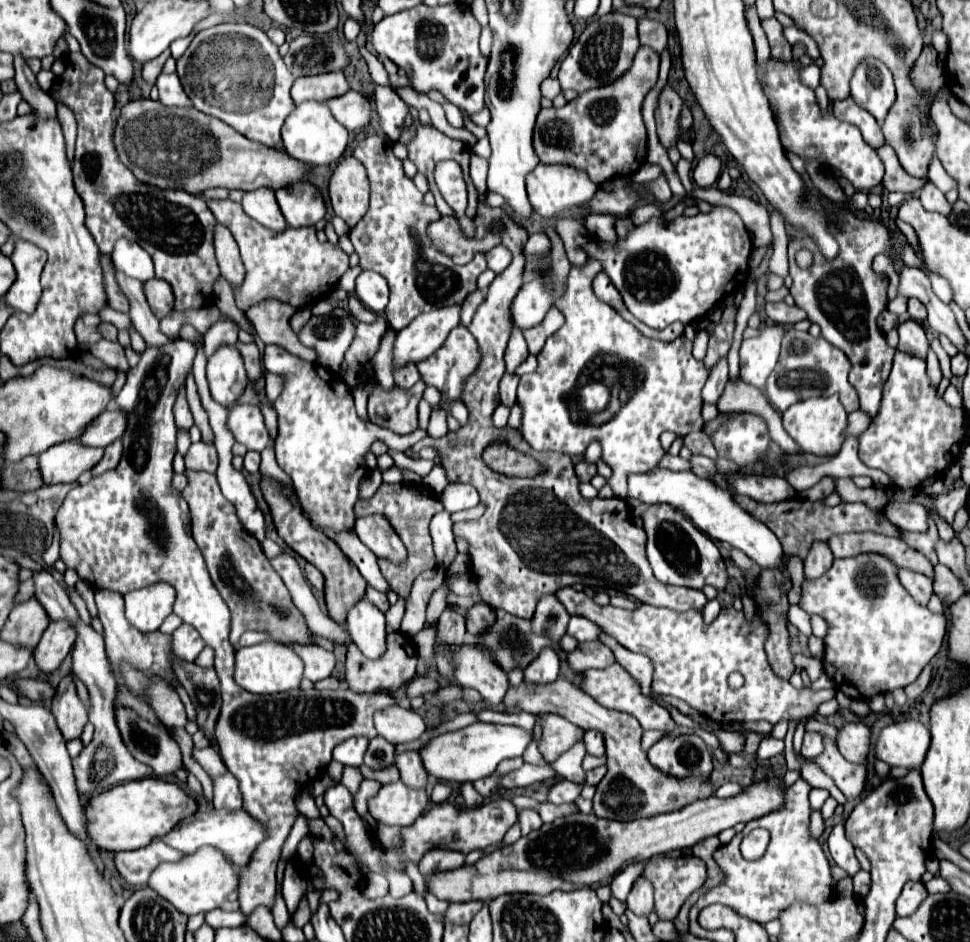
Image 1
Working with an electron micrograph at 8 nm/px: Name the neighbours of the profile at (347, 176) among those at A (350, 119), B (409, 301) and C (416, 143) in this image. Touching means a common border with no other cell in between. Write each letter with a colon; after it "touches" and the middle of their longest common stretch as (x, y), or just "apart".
A: apart
B: touches (368, 187)
C: apart

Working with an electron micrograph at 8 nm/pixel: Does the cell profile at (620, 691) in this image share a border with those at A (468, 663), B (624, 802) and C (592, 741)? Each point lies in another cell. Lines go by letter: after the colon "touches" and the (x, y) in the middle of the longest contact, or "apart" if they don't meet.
A: apart
B: touches (608, 707)
C: apart

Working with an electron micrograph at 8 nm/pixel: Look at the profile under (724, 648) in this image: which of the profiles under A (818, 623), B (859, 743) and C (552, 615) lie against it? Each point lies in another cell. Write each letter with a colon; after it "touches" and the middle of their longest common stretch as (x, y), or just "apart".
A: apart
B: apart
C: touches (562, 604)

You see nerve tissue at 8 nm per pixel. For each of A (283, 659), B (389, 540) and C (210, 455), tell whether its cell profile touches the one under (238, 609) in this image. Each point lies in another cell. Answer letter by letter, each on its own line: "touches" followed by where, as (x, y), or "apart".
A: touches (280, 643)
B: apart
C: touches (201, 470)

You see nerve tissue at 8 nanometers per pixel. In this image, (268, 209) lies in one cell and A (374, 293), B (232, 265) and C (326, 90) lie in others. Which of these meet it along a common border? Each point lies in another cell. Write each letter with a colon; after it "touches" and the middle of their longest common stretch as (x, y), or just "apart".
A: apart
B: apart
C: apart

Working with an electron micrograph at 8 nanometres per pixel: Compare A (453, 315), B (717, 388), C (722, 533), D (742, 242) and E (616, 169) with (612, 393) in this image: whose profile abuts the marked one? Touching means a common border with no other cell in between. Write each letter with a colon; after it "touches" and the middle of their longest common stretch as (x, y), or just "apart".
A: apart
B: touches (702, 388)
C: touches (637, 473)
D: touches (597, 262)
E: apart

